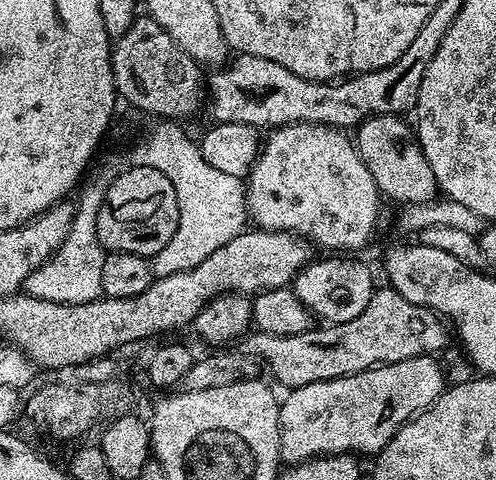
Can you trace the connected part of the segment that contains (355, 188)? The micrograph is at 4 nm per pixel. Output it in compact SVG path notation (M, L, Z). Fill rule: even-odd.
M287 123L267 132L259 155L246 176L248 217L262 231L291 231L317 248L329 247L332 253L356 253L368 243L376 218L380 215L382 196L370 169L356 151L356 144L338 127L321 123Z

